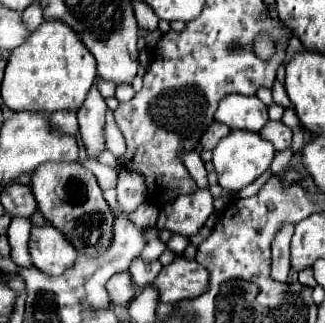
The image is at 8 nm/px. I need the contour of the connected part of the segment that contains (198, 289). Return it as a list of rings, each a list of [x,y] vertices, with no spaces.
[[[177,258],[169,266],[163,266],[153,286],[159,288],[159,300],[165,304],[195,300],[209,290],[209,270],[195,260]]]

